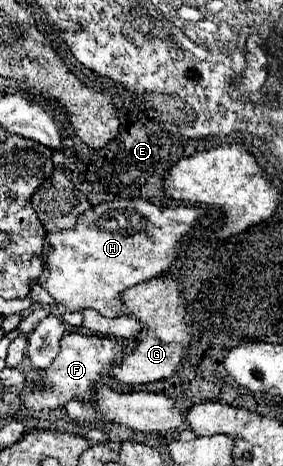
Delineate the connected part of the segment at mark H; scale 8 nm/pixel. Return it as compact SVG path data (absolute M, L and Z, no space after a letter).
M120 199L100 203L84 211L72 229L46 233L48 251L44 251L44 273L36 279L36 283L42 285L56 299L56 303L62 303L68 311L94 309L104 317L120 317L124 315L124 305L120 305L120 293L124 289L130 289L132 285L150 281L158 277L164 269L168 269L172 263L172 249L202 215L202 209L196 207L158 207L144 199Z

